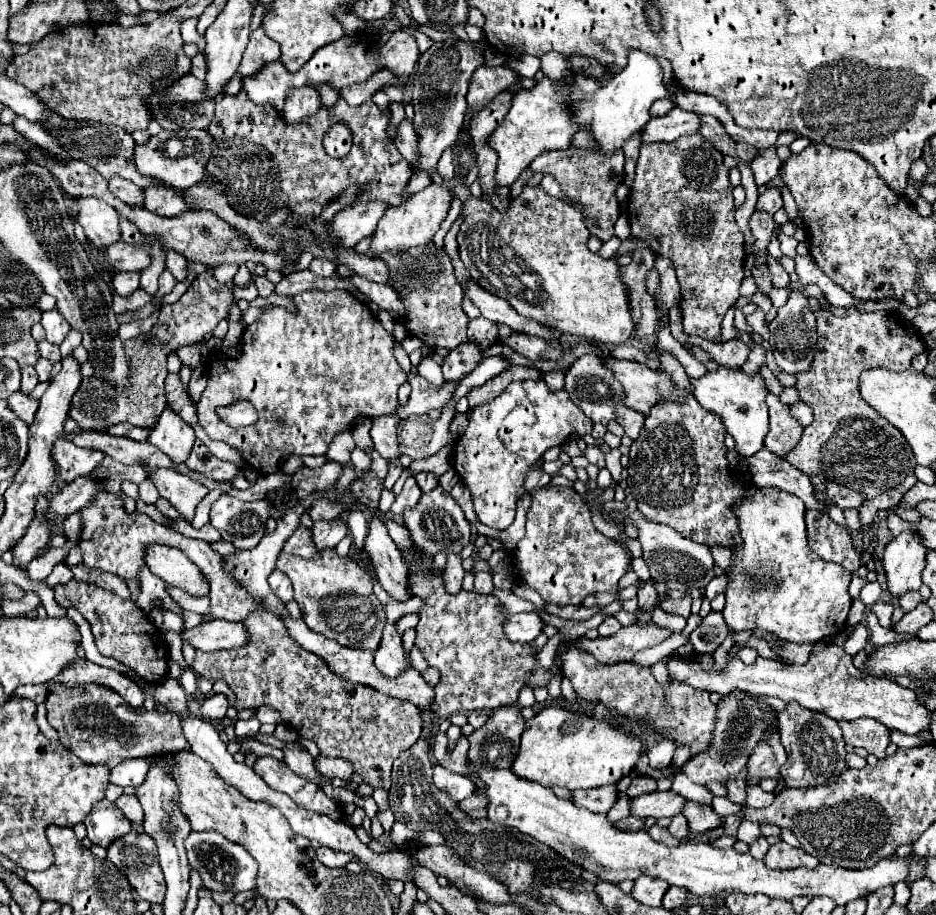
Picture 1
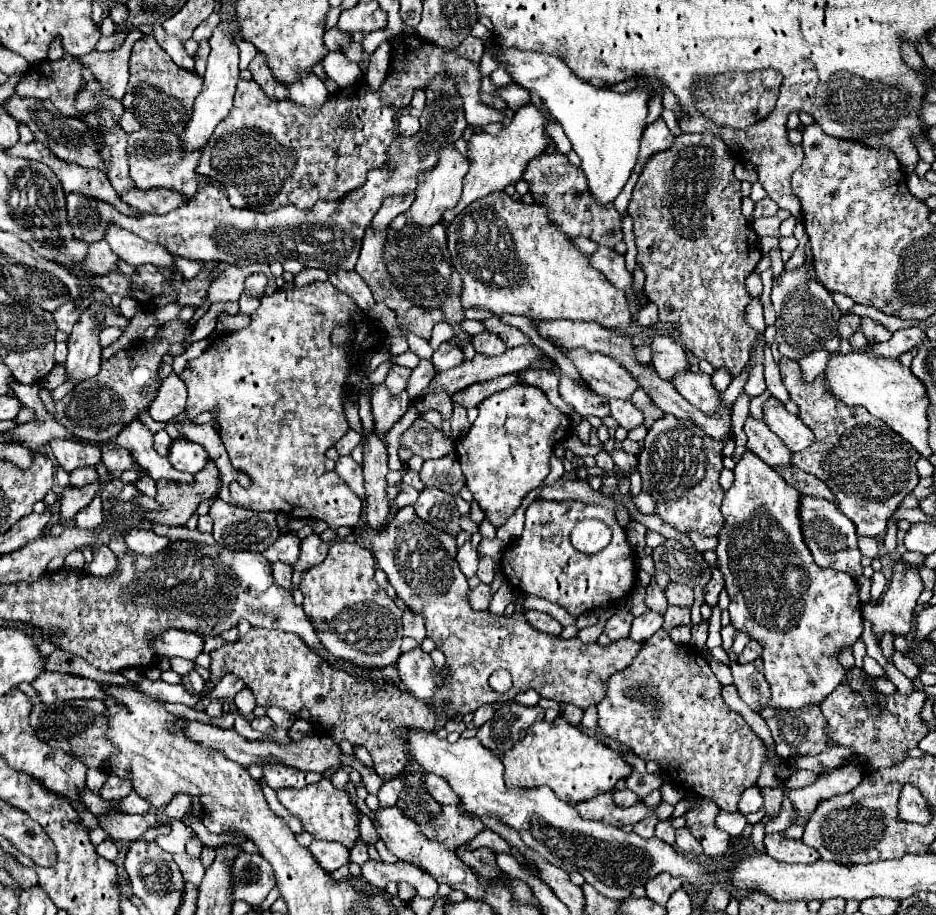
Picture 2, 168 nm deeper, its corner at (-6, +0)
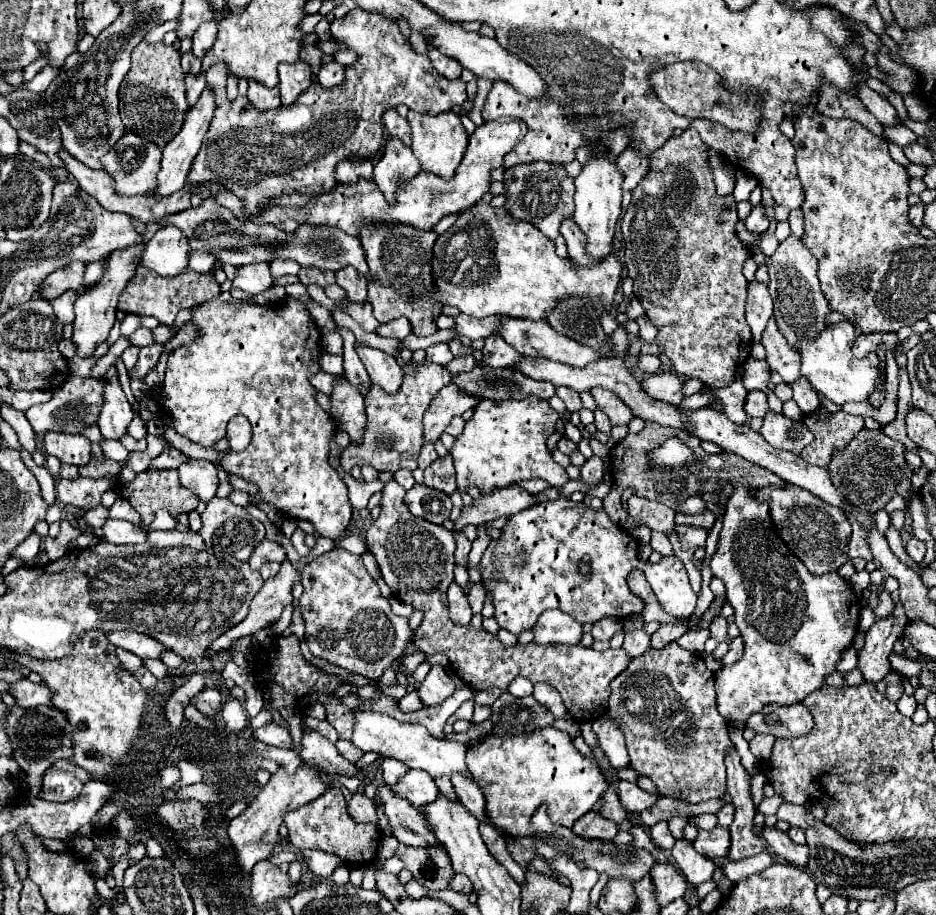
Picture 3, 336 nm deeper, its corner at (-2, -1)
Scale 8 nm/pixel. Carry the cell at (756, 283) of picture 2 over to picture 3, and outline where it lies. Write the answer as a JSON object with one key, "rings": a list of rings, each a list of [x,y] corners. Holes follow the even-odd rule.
{"rings":[[[752,281],[748,285],[748,301],[746,301],[746,321],[752,327],[754,343],[760,343],[762,331],[772,315],[772,297],[764,283]]]}

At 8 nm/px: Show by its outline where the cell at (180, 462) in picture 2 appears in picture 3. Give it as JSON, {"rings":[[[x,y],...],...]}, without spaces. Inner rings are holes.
{"rings":[[[190,459],[188,463],[180,465],[180,483],[190,489],[200,501],[208,503],[216,497],[218,489],[218,471],[210,461],[196,461]]]}

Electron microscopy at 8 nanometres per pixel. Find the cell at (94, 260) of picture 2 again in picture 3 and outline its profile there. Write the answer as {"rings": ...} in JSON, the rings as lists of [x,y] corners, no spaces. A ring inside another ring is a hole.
{"rings":[[[68,263],[62,269],[56,269],[54,273],[50,273],[44,283],[38,287],[38,293],[42,299],[52,301],[56,297],[60,297],[66,289],[74,289],[80,291],[82,287],[82,275],[84,275],[84,263]]]}

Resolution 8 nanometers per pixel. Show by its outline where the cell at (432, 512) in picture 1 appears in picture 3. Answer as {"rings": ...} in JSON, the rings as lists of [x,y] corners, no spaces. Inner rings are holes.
{"rings":[[[414,485],[410,491],[406,491],[404,503],[408,505],[408,511],[414,517],[422,517],[438,525],[442,525],[450,517],[450,511],[452,511],[450,497],[426,485]]]}

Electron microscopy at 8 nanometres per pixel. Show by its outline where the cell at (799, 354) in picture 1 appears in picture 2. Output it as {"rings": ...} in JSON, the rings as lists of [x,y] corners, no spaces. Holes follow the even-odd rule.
{"rings":[[[804,266],[794,272],[782,272],[780,280],[772,286],[770,298],[776,310],[776,344],[784,358],[800,362],[804,356],[822,350],[826,340],[836,336],[840,310],[830,292],[820,282],[808,278]]]}

